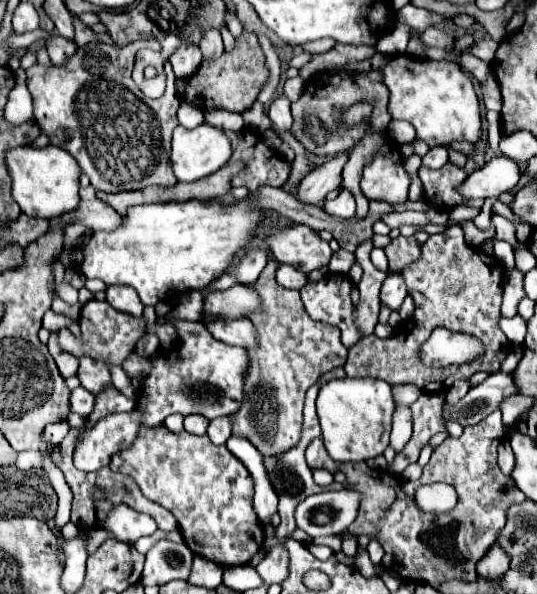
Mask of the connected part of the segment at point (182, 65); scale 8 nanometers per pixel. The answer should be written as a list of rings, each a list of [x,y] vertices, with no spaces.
[[[182,43],[172,55],[170,55],[170,63],[174,67],[174,73],[178,79],[186,79],[190,77],[198,65],[202,63],[202,53],[200,47],[194,43]]]

